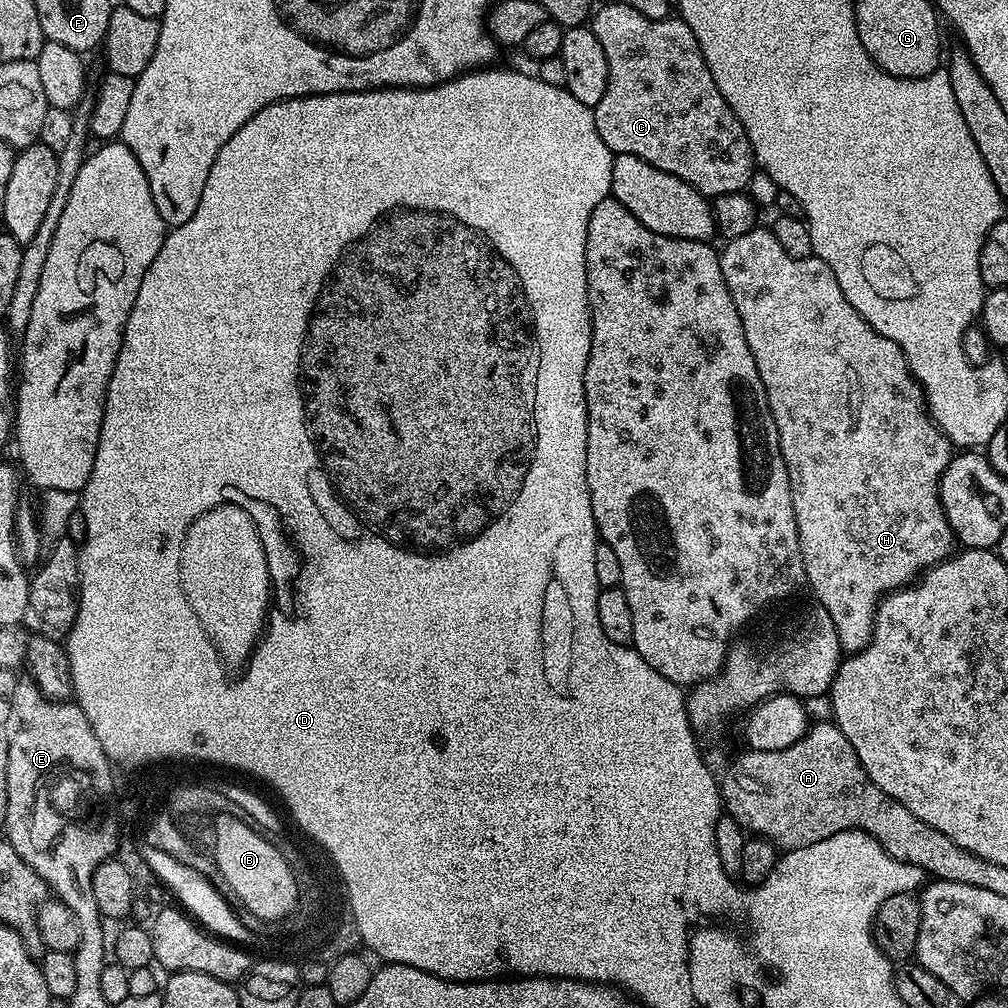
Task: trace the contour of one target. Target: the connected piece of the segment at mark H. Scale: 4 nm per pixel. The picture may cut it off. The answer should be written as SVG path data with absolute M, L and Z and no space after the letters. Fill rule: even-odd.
M764 226L750 230L750 234L742 234L742 238L729 240L723 246L725 248L720 252L722 278L726 278L726 286L730 290L730 298L734 298L738 318L742 318L746 346L750 346L750 354L754 354L754 362L766 390L774 426L778 426L778 442L790 478L794 518L804 559L804 579L807 587L812 587L812 592L816 595L815 603L824 608L834 621L834 630L838 630L841 649L848 654L860 652L872 636L872 624L876 621L876 608L881 600L889 592L911 585L929 568L948 559L953 551L952 528L946 522L940 505L940 479L946 466L952 461L954 445L933 422L928 406L924 403L924 392L920 383L912 377L904 351L894 342L890 342L890 338L882 338L882 334L878 334L878 330L869 326L866 318L862 318L862 314L858 314L858 310L854 310L854 306L846 302L842 286L838 286L838 278L834 278L834 270L830 270L826 262L822 262L815 254L804 260L790 258L790 254L786 254L786 250L778 246L778 238L774 238L774 234Z

